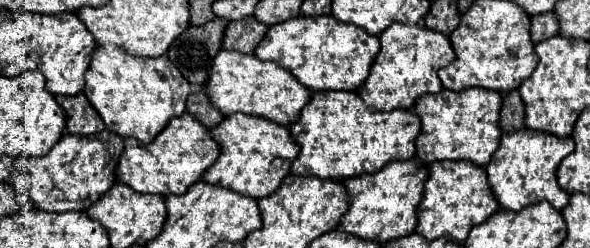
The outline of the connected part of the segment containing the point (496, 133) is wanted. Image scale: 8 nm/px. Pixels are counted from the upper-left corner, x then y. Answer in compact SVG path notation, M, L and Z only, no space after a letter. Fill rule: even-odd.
M471 87L463 91L443 89L441 93L427 93L417 99L415 113L421 117L421 133L417 137L417 157L429 165L435 161L471 161L485 167L491 155L499 147L501 129L499 129L499 111L501 111L501 93Z

